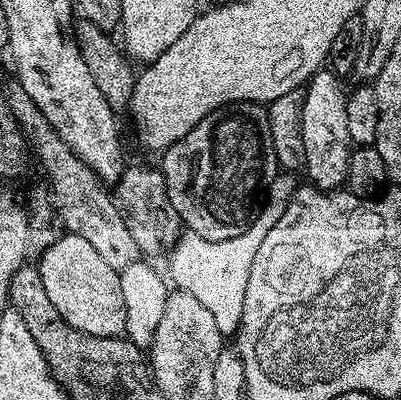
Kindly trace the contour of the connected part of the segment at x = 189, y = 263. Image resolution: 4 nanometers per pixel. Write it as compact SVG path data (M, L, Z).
M281 172L270 181L274 182L269 186L269 195L266 198L264 195L253 221L239 236L231 236L231 240L203 240L203 236L185 232L167 254L167 274L172 285L195 296L195 300L215 316L215 328L219 328L222 336L237 333L243 316L243 300L247 296L247 280L251 276L251 260L255 260L255 252L259 252L259 244L263 244L267 232L271 232L279 216L287 212L287 204L299 185L297 177L293 172Z

